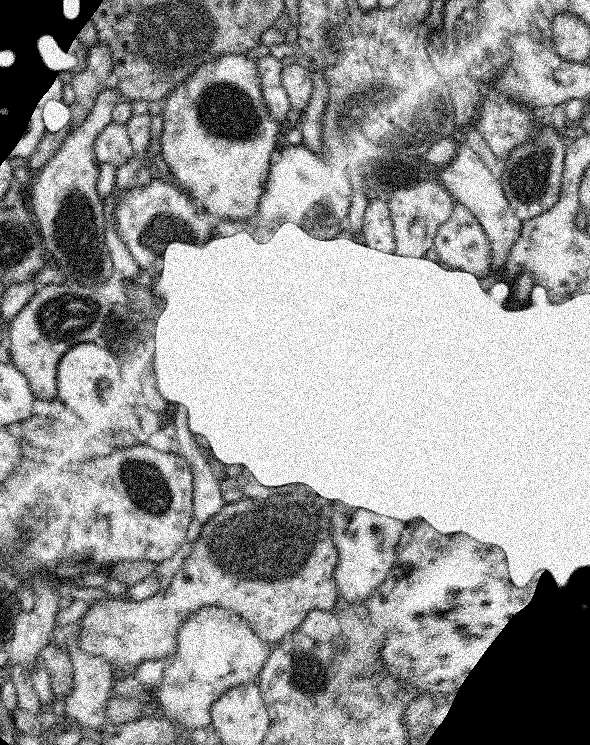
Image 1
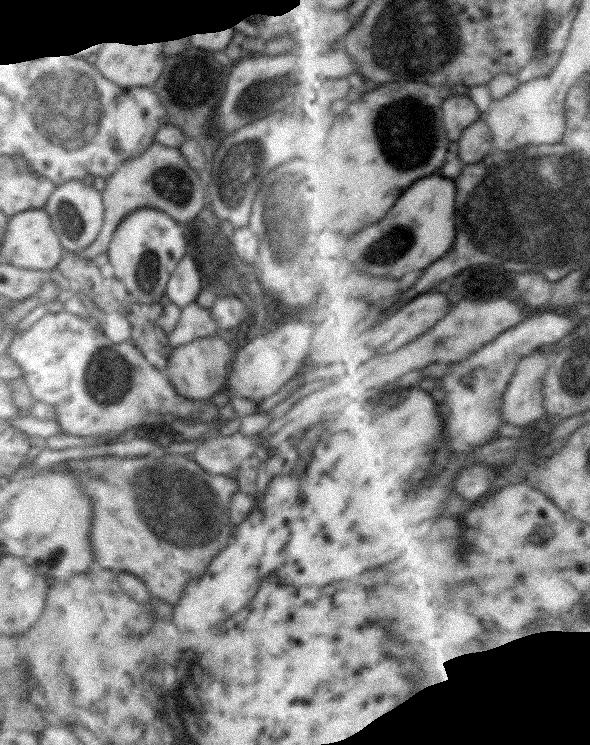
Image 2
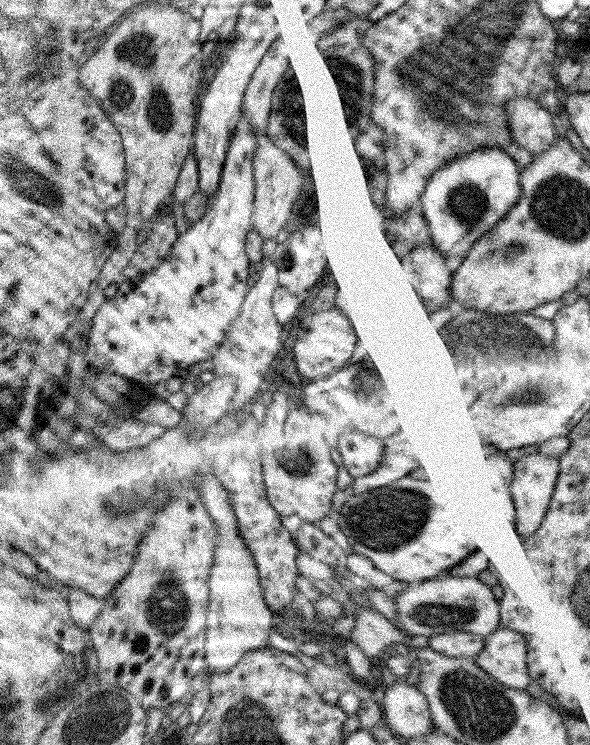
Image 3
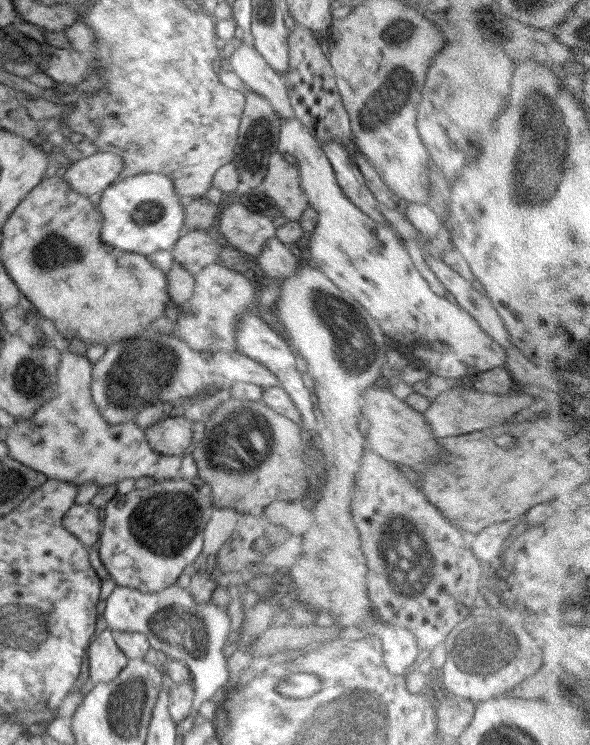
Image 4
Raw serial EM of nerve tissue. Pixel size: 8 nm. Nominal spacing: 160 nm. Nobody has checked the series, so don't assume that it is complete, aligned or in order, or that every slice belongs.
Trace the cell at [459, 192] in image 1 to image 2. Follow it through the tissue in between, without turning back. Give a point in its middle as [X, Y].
[522, 402]

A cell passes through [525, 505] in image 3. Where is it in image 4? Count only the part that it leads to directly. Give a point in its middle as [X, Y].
[82, 520]

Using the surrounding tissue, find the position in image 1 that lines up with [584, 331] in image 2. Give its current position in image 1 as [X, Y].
[495, 164]

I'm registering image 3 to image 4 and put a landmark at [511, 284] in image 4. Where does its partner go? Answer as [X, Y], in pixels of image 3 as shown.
[75, 273]

